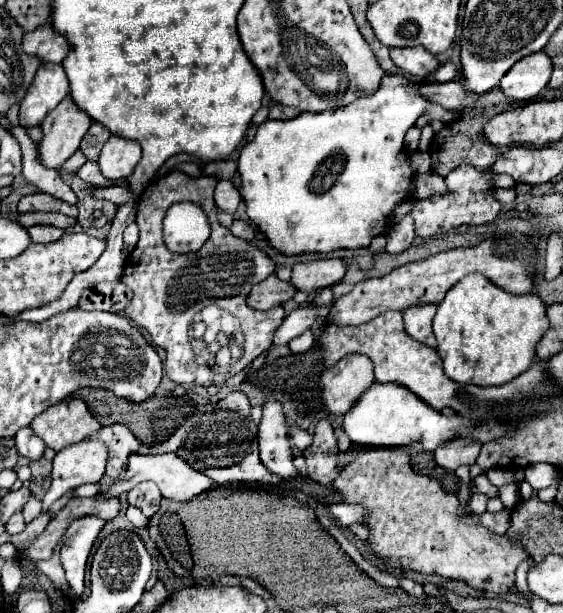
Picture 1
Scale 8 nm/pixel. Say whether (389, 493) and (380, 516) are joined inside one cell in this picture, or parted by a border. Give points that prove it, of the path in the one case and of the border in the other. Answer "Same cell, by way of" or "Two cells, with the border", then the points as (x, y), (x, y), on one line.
Same cell, by way of (387, 504)

